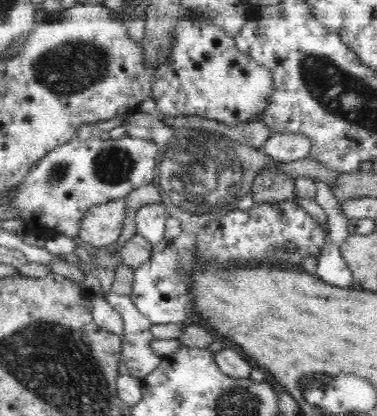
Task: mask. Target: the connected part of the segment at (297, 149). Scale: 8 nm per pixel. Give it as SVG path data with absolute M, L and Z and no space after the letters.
M273 133L261 149L277 162L287 163L297 159L309 158L311 139L293 133Z

